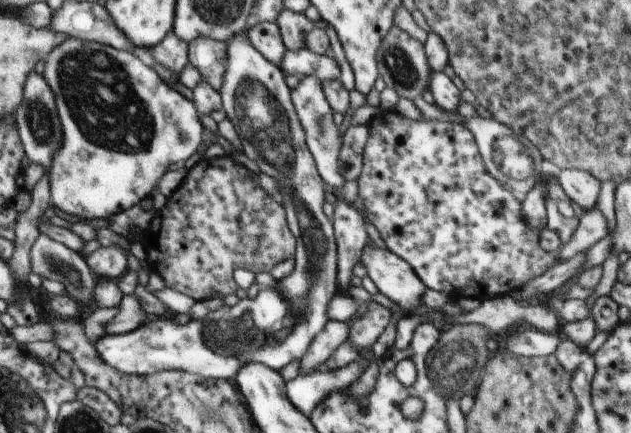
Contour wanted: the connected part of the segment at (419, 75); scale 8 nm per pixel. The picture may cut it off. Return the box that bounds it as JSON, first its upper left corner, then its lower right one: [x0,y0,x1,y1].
[377,25,432,101]

